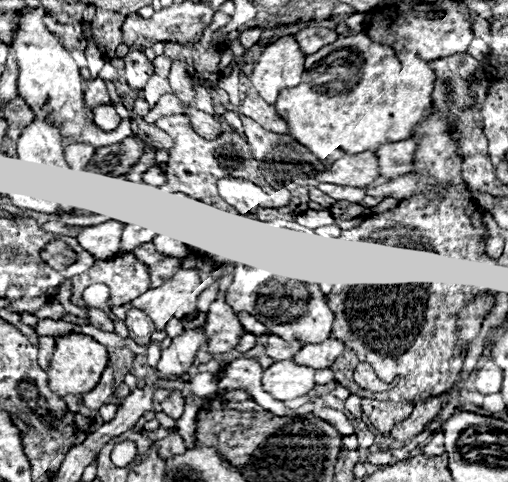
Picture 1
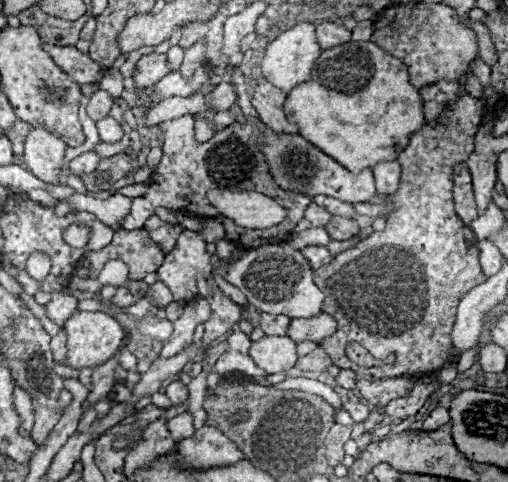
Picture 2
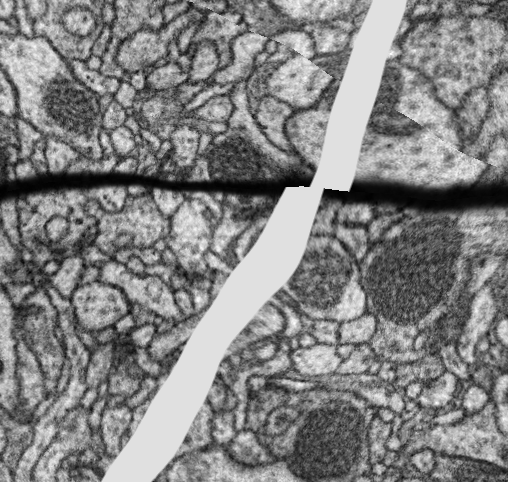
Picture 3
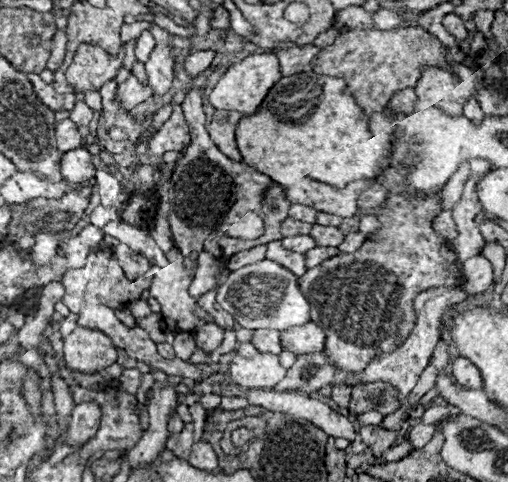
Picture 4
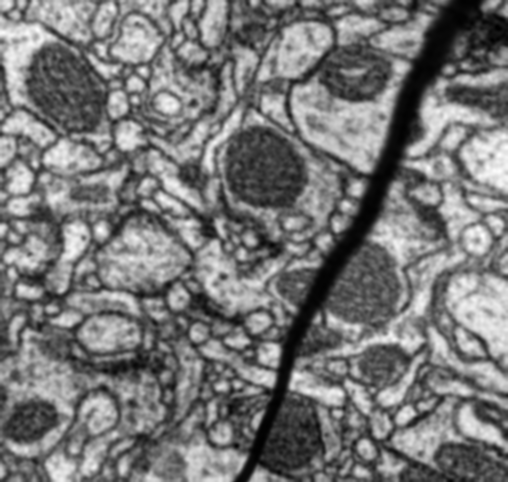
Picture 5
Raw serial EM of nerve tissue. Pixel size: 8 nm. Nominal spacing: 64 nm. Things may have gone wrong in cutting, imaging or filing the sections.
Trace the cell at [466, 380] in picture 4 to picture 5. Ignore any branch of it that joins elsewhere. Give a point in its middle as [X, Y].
[468, 345]

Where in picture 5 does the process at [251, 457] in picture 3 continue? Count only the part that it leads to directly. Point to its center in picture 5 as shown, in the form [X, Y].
[221, 435]

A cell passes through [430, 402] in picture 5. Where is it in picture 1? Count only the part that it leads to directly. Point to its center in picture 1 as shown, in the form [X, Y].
[437, 446]

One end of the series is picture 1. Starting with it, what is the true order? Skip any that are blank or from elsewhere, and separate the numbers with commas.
1, 2, 3, 4, 5

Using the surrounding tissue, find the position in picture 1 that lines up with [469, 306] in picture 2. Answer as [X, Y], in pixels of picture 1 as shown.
[462, 313]

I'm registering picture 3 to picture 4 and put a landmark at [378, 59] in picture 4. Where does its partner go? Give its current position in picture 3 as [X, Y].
[452, 44]

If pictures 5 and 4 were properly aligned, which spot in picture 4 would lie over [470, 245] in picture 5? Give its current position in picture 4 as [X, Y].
[475, 273]

